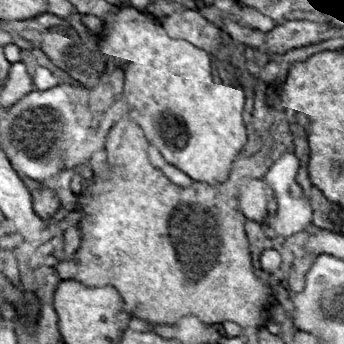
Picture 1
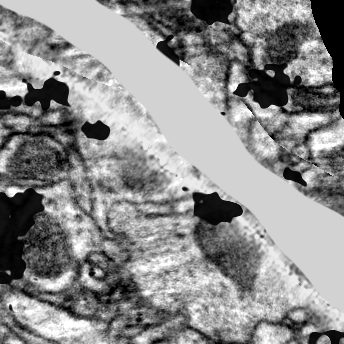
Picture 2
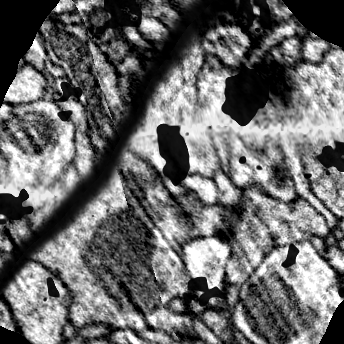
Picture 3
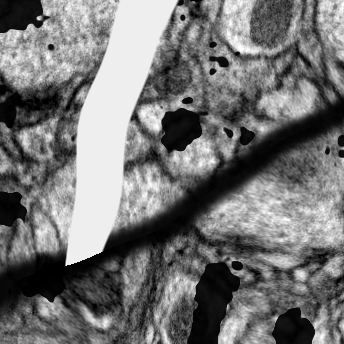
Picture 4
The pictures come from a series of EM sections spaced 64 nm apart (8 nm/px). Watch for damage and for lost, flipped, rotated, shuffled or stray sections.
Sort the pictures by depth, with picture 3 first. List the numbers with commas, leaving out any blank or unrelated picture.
3, 4, 1, 2

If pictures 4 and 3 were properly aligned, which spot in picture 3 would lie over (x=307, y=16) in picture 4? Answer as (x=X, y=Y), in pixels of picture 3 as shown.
(x=243, y=342)

